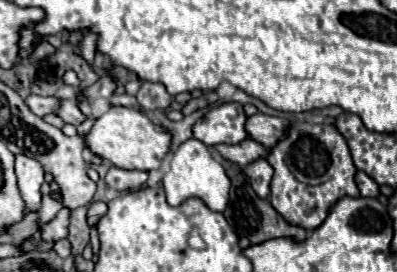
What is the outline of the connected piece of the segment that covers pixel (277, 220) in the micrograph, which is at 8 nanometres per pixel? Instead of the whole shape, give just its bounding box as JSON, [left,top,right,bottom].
[218,158,308,244]

